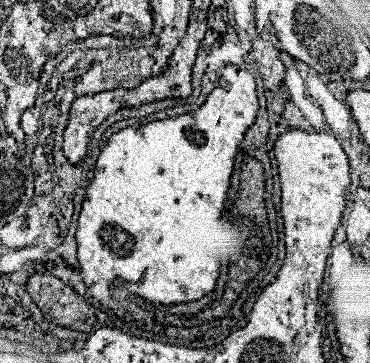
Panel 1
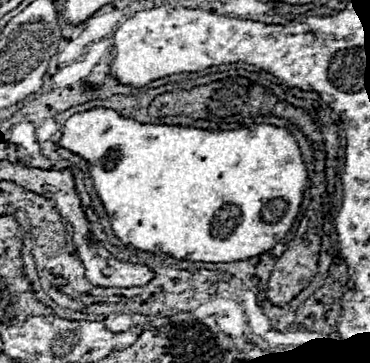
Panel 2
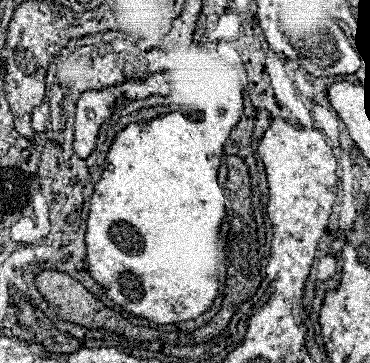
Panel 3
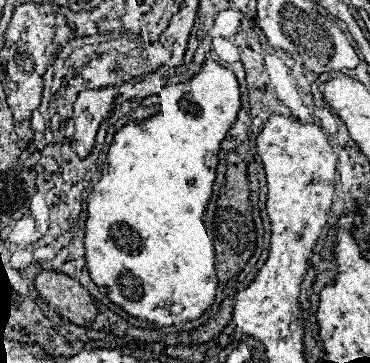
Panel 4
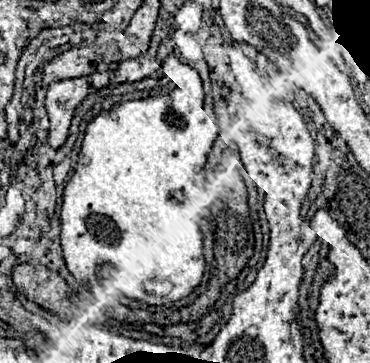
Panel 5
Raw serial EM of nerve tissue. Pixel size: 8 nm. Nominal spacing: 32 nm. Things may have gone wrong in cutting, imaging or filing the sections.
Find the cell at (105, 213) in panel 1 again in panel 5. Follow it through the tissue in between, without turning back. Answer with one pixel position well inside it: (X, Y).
(127, 216)

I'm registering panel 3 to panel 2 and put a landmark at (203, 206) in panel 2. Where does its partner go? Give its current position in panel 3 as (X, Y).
(144, 218)

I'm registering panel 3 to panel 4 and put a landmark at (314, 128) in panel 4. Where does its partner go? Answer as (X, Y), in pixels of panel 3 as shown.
(315, 130)

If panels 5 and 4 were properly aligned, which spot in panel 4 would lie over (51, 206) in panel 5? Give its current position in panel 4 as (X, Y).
(75, 213)

